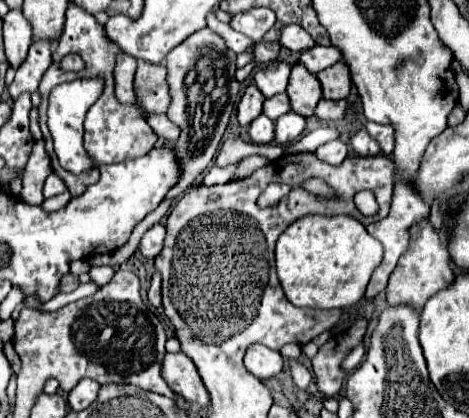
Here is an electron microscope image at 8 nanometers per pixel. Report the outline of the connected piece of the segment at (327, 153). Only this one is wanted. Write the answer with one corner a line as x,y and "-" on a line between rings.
342,140
326,142
316,150
316,156
330,166
338,166
346,158
346,144

